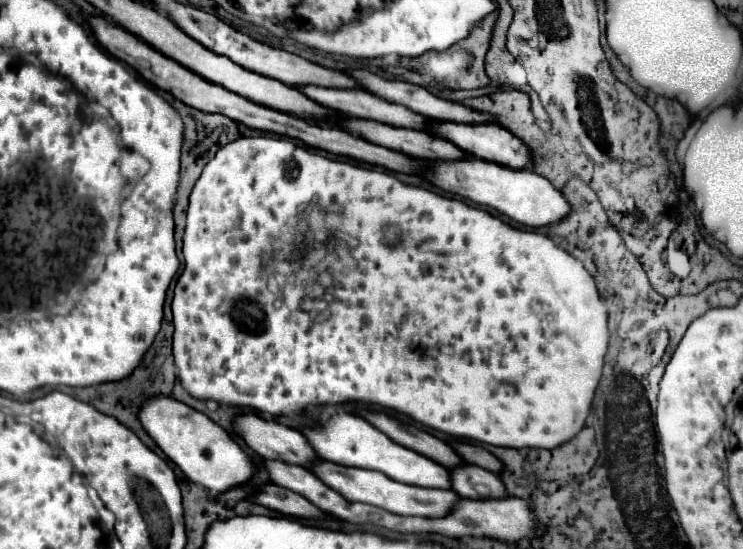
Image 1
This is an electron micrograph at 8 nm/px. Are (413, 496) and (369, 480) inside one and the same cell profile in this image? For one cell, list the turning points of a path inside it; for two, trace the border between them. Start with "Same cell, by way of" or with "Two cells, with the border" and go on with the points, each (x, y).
Same cell, by way of (392, 488)

